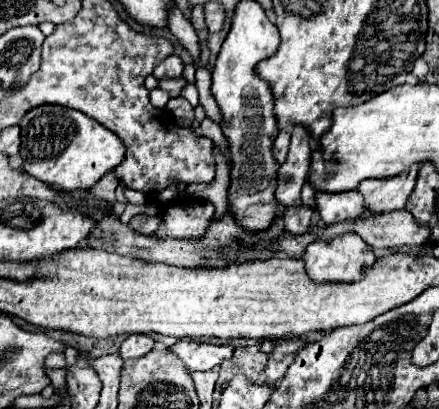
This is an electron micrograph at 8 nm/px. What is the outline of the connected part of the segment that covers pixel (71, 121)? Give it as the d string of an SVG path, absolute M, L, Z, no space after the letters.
M42 104L28 110L18 126L22 130L20 156L24 170L42 182L70 192L92 188L108 170L122 162L126 152L122 140L100 122L58 104Z

